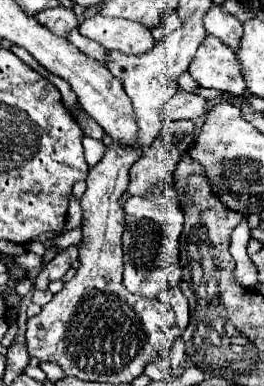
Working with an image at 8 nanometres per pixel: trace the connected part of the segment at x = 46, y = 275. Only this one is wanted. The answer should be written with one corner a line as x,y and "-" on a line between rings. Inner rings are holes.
72,245
64,251
60,251
50,263
46,263
40,271
40,275
36,277
36,289
48,289
48,281
56,281
62,279
62,275
70,269
70,261
78,259
78,245

